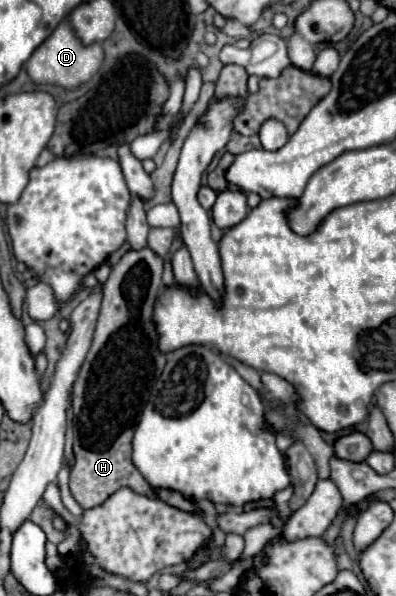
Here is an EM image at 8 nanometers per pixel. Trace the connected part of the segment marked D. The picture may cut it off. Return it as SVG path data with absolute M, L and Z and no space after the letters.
M63 20L53 34L33 52L33 56L27 60L25 68L33 82L37 84L59 84L63 88L75 88L83 82L87 82L101 66L103 62L103 48L99 42L85 46L73 32L69 20Z

